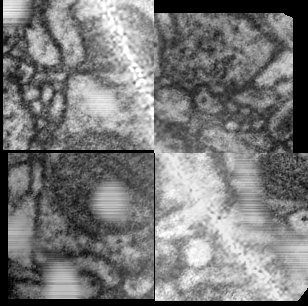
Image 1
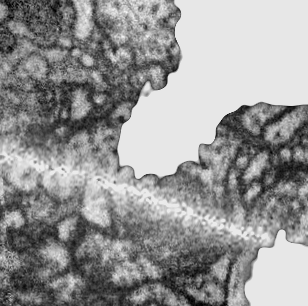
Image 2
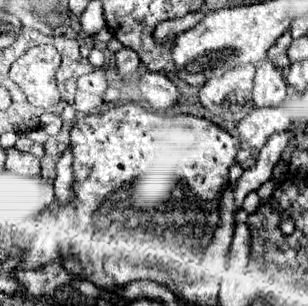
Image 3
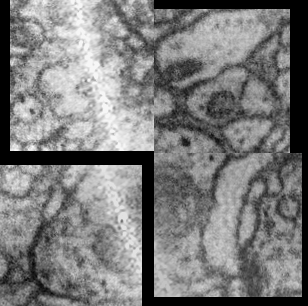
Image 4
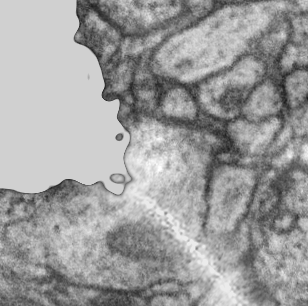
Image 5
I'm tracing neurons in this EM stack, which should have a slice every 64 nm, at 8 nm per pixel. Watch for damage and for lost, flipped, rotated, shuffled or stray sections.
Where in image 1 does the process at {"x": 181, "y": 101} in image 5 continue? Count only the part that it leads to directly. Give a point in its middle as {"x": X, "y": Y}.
{"x": 172, "y": 105}

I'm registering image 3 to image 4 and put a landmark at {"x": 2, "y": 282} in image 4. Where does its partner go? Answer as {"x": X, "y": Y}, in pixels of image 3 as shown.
{"x": 22, "y": 265}

